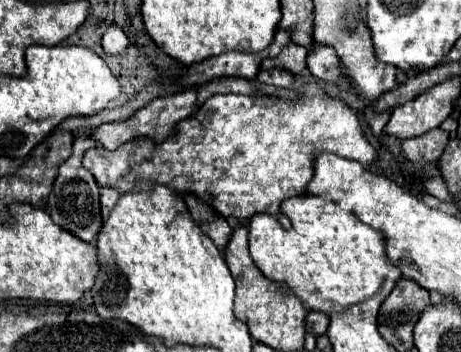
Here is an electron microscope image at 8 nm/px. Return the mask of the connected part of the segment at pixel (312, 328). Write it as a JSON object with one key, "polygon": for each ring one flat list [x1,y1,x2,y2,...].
{"polygon":[[310,311,308,317,306,317,306,331,310,331,310,333,324,335,326,329,328,329,328,325,330,325,328,315,322,313,322,311]]}

